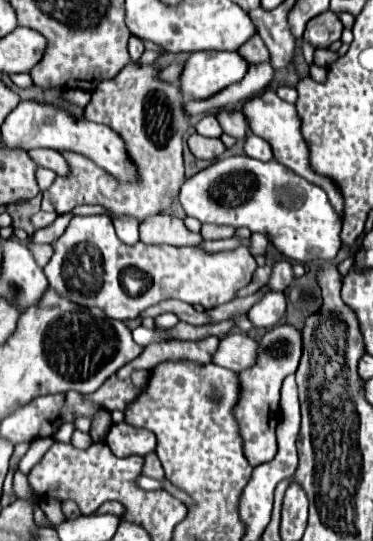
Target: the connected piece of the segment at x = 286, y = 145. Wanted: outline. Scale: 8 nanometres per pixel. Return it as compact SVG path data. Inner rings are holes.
M268 88L266 92L258 94L256 98L250 98L250 100L242 106L242 114L244 114L244 118L246 118L246 122L248 122L248 128L252 130L252 134L264 138L264 140L272 146L274 158L276 158L280 164L288 166L292 172L296 172L296 174L300 174L302 178L306 178L308 182L318 184L320 188L324 188L326 194L328 194L328 198L330 198L330 202L332 202L332 206L334 206L336 212L342 216L342 206L344 206L344 202L342 202L342 196L338 194L338 188L336 188L328 178L322 178L322 176L310 172L308 146L306 146L302 134L300 134L300 118L298 118L298 114L296 114L294 104L288 104L288 102L280 100L280 98L276 96L276 92L274 92L272 88Z

